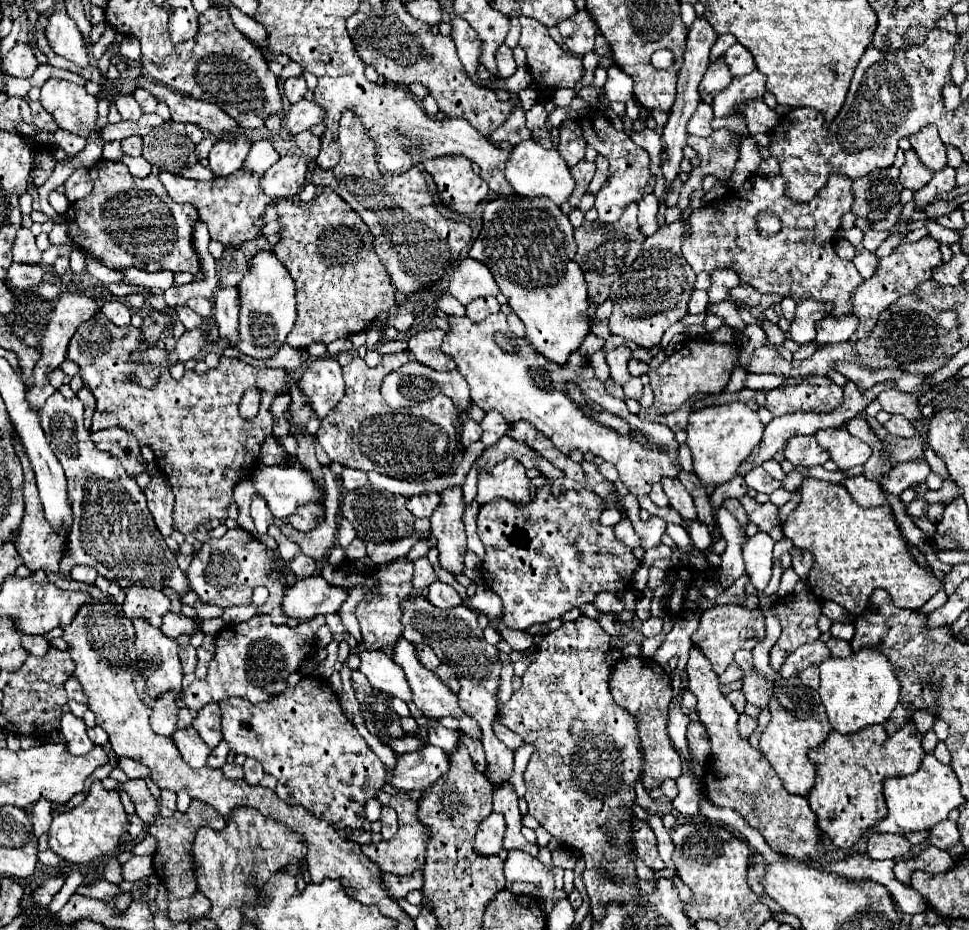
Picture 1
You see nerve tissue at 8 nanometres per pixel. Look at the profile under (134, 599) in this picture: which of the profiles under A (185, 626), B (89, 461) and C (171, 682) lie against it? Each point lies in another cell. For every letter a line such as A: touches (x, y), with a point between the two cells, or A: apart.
A: touches (162, 619)
B: touches (143, 586)
C: touches (147, 620)

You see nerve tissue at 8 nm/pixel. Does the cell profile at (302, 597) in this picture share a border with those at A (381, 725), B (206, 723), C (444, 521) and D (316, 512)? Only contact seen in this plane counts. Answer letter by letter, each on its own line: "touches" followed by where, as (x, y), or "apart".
A: apart
B: apart
C: apart
D: apart

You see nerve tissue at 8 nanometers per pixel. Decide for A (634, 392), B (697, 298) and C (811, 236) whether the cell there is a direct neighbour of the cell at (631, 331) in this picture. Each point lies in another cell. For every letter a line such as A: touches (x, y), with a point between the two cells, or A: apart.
A: apart
B: touches (689, 300)
C: touches (686, 259)

